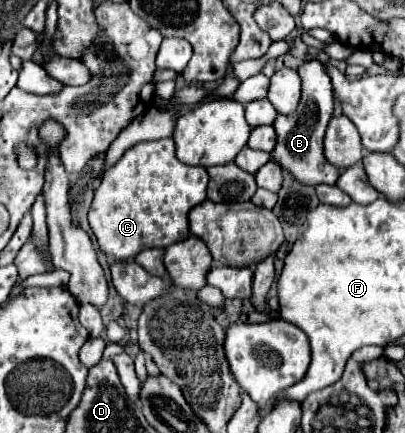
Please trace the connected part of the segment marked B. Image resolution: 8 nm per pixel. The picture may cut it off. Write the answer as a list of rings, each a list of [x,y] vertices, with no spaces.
[[[308,60],[298,68],[298,76],[302,80],[302,100],[298,108],[288,114],[288,116],[278,116],[274,122],[276,134],[278,134],[278,144],[270,152],[272,160],[278,162],[282,168],[290,170],[292,176],[298,182],[318,186],[318,184],[336,184],[340,170],[332,166],[324,158],[324,132],[328,126],[328,120],[332,118],[332,108],[334,108],[334,94],[332,94],[332,84],[330,76],[326,72],[326,66],[320,60]]]

